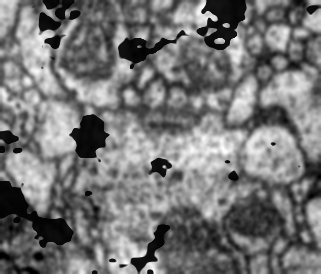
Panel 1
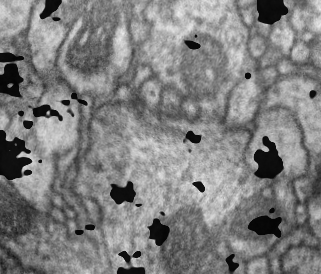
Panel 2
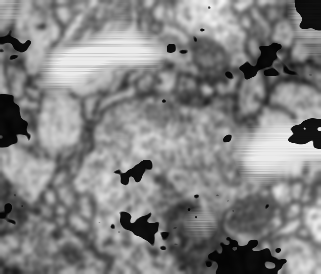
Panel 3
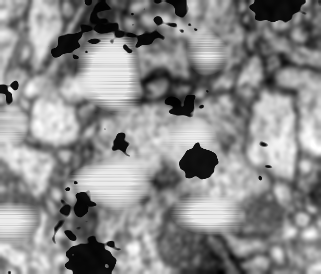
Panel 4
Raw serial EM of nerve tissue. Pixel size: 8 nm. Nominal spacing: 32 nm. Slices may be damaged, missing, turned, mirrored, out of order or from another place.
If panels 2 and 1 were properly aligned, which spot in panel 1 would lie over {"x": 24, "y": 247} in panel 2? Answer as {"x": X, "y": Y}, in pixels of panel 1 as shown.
{"x": 17, "y": 249}

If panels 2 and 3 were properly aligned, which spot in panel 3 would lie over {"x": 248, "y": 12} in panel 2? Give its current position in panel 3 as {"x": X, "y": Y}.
{"x": 246, "y": 15}

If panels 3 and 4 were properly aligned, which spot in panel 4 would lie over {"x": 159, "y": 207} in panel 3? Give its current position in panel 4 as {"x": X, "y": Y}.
{"x": 159, "y": 211}

